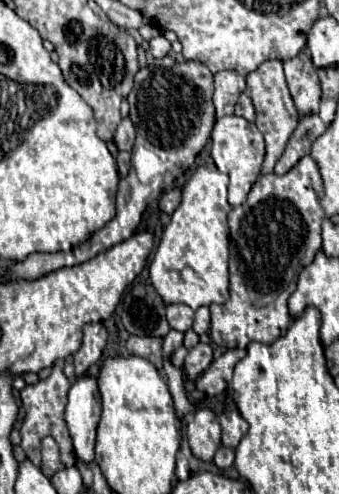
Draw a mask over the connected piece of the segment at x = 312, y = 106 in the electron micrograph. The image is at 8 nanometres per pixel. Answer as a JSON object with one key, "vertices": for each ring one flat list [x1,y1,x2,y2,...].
{"vertices":[[300,51,296,57,288,59,284,63,284,75,298,113,300,115,318,113,322,89,316,67,310,61,310,55,306,51]]}

